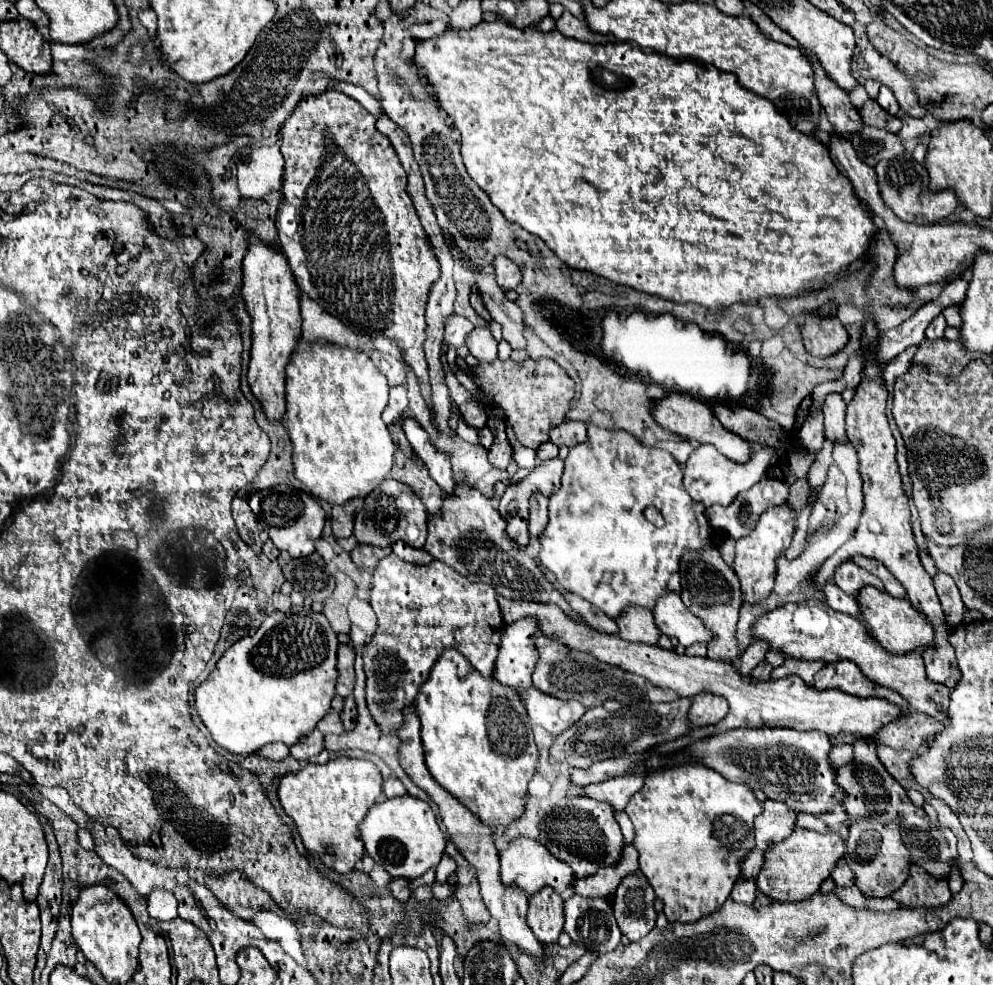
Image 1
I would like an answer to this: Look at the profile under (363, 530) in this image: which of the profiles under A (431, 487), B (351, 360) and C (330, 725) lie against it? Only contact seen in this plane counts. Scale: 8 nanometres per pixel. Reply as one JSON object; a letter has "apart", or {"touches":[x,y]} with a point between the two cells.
{"A":{"touches":[421,500]},"B":{"touches":[371,491]},"C":"apart"}

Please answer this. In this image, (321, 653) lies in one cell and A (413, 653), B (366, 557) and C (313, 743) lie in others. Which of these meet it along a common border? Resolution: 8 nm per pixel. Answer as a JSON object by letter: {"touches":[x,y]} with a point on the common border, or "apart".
{"A":"apart","B":"apart","C":{"touches":[301,737]}}

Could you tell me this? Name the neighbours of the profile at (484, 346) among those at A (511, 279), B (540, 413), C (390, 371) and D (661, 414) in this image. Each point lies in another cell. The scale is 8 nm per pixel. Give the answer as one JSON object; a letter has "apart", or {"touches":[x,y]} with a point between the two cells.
{"A":"apart","B":{"touches":[488,362]},"C":"apart","D":"apart"}

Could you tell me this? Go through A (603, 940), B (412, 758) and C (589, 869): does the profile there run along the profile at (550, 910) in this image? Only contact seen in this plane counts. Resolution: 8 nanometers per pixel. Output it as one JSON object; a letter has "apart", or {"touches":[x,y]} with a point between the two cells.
{"A":{"touches":[563,913]},"B":{"touches":[529,925]},"C":"apart"}

